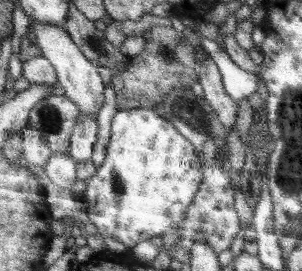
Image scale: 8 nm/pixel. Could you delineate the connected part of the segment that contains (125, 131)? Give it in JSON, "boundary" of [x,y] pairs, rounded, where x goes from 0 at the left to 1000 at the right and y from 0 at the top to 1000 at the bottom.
{"boundary":[[[440,402],[440,406],[387,406],[371,435],[371,498],[364,498],[364,524],[354,539],[351,576],[344,598],[318,620],[318,642],[285,664],[285,701],[275,708],[278,775],[298,804],[298,819],[321,834],[321,856],[338,867],[364,871],[397,897],[417,904],[427,923],[437,923],[457,897],[500,882],[507,871],[536,871],[543,860],[563,863],[583,856],[589,823],[603,815],[609,786],[623,775],[629,745],[642,742],[652,723],[656,697],[669,679],[669,598],[652,568],[652,550],[623,513],[623,498],[599,487],[583,469],[583,454],[563,443],[543,443],[523,428],[507,402]]]}

